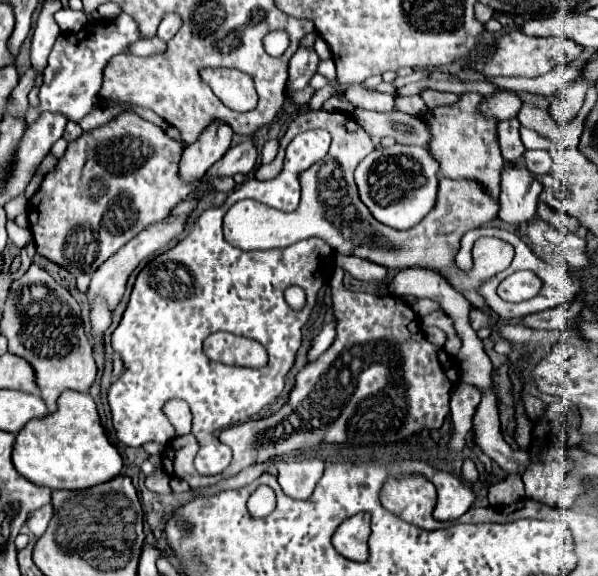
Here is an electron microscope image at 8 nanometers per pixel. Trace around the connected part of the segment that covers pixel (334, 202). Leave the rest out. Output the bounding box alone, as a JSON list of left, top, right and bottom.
[224,112,498,308]

